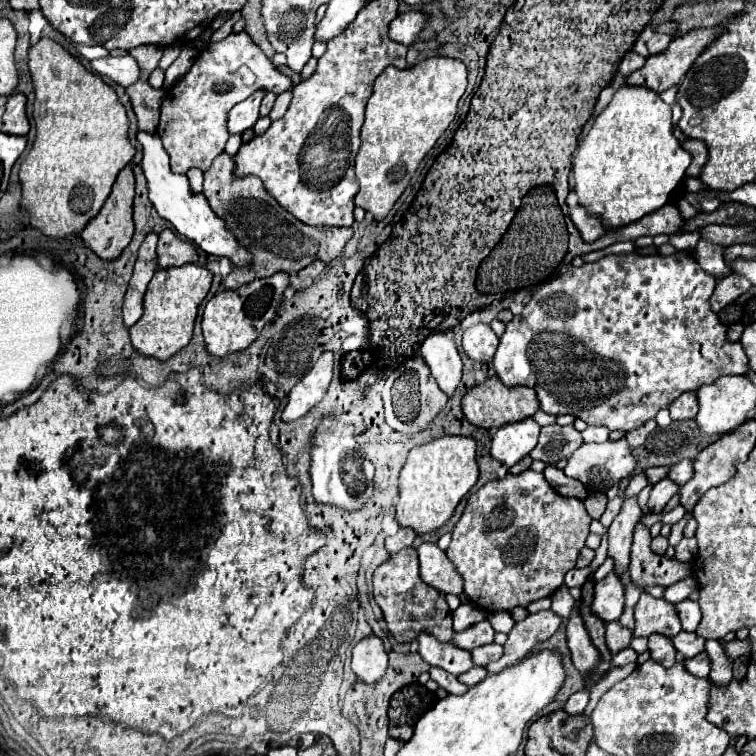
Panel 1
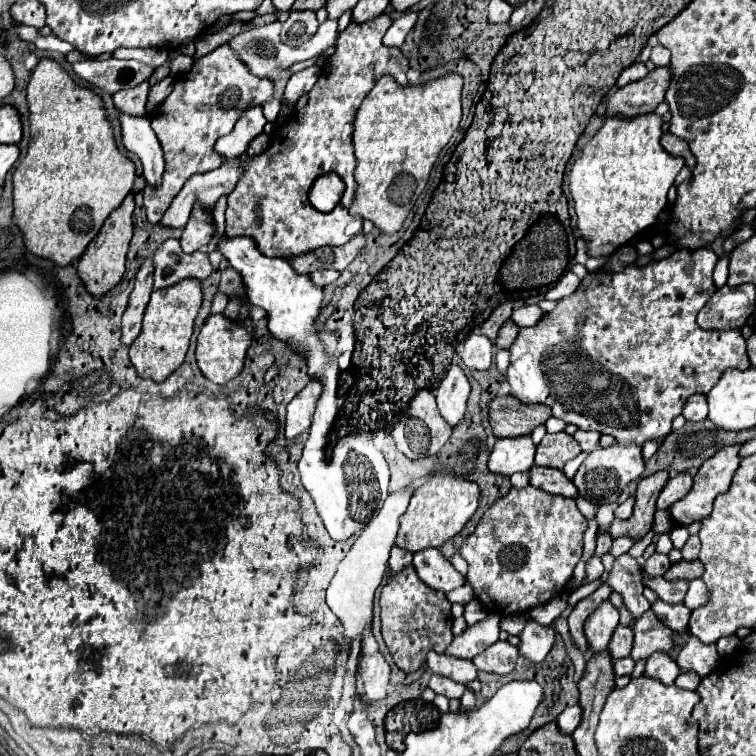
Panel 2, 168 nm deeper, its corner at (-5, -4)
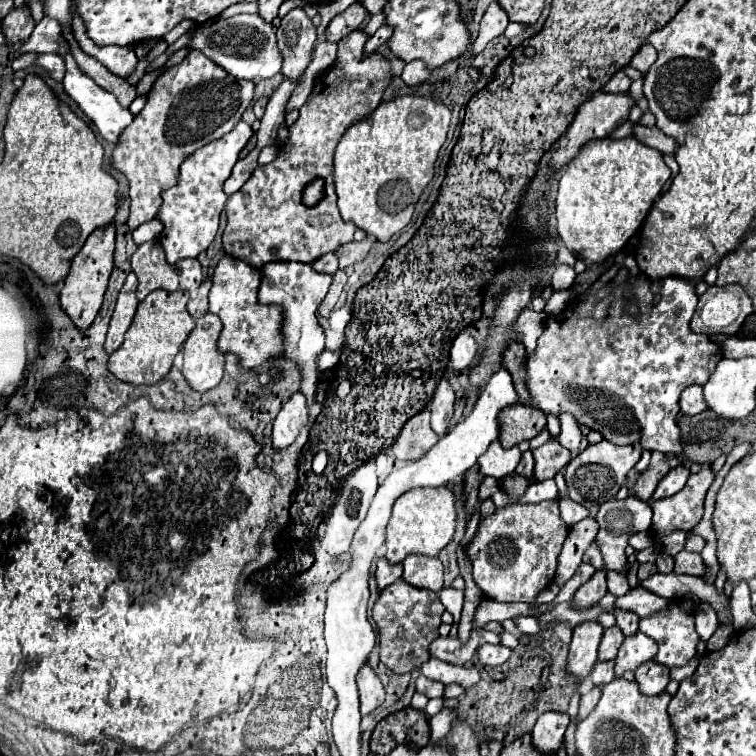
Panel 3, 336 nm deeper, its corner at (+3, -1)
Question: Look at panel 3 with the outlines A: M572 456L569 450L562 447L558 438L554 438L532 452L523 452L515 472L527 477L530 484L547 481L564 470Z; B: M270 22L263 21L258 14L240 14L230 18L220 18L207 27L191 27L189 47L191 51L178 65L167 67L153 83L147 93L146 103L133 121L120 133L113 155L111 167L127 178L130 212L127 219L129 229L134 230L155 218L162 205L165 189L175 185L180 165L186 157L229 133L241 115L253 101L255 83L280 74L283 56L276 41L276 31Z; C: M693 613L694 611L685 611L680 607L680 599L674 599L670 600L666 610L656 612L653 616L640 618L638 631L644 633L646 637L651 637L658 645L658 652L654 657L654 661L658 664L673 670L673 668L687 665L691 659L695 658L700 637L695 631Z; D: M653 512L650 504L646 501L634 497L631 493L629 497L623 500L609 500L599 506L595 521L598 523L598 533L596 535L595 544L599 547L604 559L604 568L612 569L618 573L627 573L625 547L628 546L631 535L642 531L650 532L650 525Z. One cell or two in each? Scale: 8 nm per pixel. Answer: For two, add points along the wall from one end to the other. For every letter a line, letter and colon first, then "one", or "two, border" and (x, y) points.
A: two, border (532, 452), (532, 476), (536, 481)
B: two, border (191, 50), (194, 48), (202, 52), (233, 76), (248, 79), (254, 83)
C: one
D: one

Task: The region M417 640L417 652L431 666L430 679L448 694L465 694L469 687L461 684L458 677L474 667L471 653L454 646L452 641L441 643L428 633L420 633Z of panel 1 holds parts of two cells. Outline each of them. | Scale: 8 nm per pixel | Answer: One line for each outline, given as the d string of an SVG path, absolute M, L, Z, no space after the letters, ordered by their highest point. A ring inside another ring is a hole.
M420 633L417 640L417 652L431 667L442 668L457 677L474 667L471 653L454 646L452 641L441 643L428 633Z
M431 667L429 670L430 679L438 684L439 688L444 688L448 694L462 695L468 690L468 686L461 684L457 676L453 676L442 668Z

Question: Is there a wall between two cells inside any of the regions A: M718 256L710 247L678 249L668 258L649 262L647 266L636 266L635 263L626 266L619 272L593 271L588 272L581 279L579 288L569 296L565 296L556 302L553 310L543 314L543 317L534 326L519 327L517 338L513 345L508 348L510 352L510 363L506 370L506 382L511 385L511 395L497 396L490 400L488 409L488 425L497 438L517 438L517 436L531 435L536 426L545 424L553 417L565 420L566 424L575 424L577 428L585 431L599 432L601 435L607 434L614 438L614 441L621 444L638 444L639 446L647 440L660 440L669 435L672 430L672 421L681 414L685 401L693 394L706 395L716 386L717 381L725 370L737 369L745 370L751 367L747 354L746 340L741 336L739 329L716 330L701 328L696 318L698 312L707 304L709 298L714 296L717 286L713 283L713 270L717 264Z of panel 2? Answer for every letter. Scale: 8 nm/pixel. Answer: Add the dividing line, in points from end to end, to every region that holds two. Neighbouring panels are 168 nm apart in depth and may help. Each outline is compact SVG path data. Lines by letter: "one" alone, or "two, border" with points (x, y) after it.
A: two, border (511, 395), (525, 403), (539, 402), (546, 404), (550, 411)

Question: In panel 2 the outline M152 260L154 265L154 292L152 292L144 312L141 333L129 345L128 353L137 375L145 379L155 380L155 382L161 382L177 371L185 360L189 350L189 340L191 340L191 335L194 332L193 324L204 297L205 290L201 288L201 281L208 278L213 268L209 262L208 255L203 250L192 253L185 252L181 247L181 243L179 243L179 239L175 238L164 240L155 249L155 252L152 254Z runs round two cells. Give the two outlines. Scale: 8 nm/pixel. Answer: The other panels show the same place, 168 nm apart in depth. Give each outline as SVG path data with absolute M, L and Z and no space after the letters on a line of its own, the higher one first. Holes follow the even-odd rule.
M179 239L164 240L152 254L154 290L172 287L183 279L208 278L212 271L209 257L202 251L183 251Z
M183 279L172 287L152 292L144 312L141 333L128 350L137 375L161 382L181 366L189 350L193 324L202 305L204 291L199 279Z

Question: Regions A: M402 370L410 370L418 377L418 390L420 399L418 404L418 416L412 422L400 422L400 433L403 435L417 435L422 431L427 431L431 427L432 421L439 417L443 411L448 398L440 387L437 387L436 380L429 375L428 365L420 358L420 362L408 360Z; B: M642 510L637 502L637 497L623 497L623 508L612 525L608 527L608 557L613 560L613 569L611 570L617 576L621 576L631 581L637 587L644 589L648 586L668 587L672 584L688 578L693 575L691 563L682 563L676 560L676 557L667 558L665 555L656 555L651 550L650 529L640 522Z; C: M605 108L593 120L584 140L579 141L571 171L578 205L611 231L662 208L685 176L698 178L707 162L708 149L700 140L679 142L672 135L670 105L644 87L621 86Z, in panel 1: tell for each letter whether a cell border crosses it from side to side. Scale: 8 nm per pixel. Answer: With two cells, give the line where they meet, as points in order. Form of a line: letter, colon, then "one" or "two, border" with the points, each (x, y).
A: one
B: two, border (639, 520), (632, 532), (627, 575)
C: two, border (680, 142), (679, 145), (690, 156), (690, 161), (684, 173), (686, 175)

